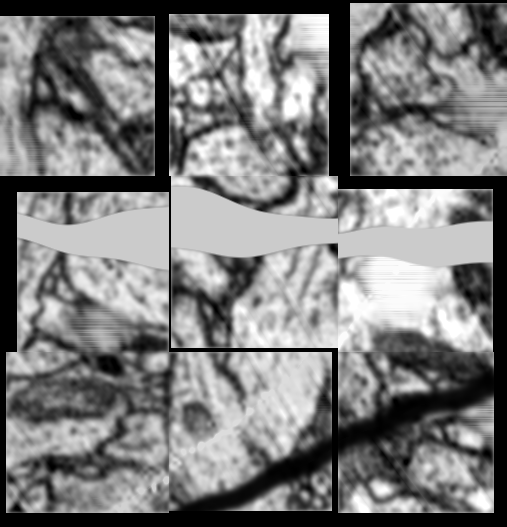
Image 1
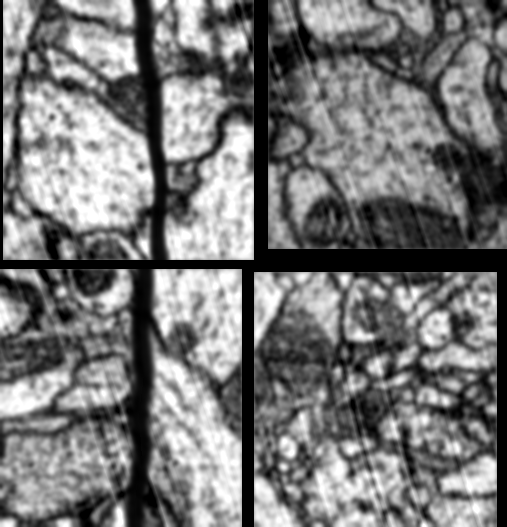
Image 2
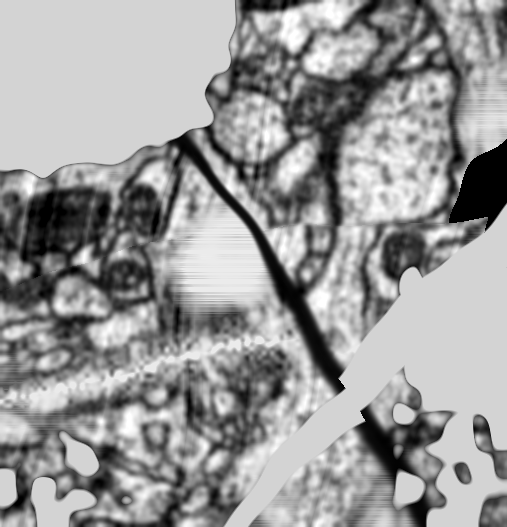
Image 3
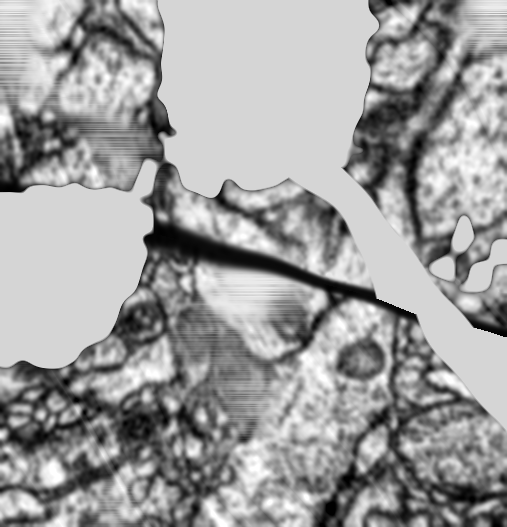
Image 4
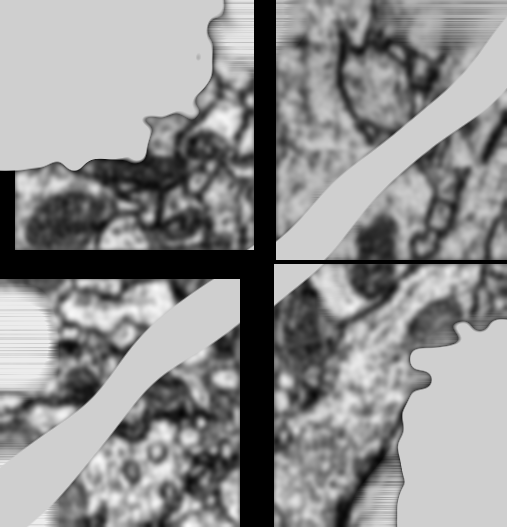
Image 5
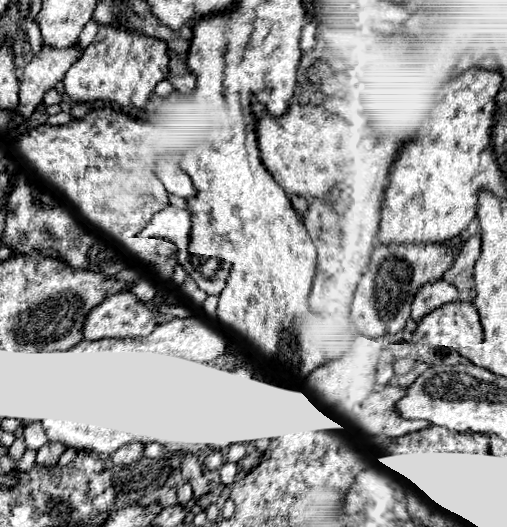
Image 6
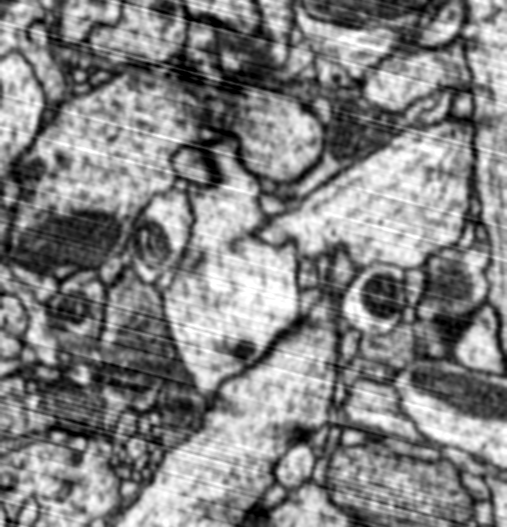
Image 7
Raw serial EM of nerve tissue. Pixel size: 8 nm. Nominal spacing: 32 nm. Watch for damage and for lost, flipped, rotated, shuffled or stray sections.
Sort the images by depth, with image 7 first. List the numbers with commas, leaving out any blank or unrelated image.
7, 2, 1, 3, 4, 6, 5

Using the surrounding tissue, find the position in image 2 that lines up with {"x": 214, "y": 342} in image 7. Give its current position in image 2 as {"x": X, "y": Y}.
{"x": 216, "y": 335}

